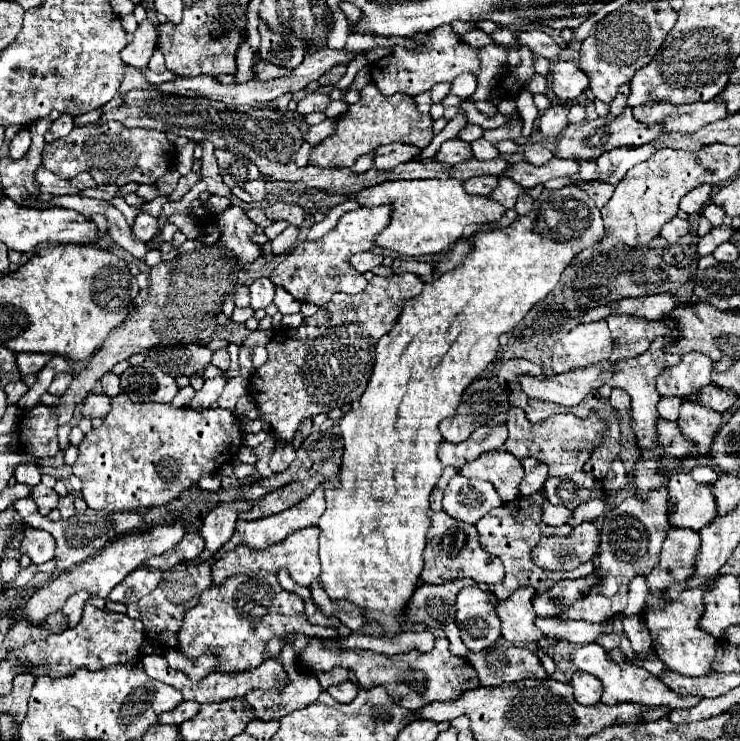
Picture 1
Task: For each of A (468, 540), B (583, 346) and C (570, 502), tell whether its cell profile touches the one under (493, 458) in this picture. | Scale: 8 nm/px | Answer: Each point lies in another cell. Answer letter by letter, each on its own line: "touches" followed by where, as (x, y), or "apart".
A: apart
B: apart
C: apart

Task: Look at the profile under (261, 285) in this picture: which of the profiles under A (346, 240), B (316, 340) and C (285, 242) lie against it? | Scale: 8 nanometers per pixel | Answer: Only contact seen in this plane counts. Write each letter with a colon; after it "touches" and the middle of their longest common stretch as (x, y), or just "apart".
A: touches (272, 281)
B: apart
C: apart

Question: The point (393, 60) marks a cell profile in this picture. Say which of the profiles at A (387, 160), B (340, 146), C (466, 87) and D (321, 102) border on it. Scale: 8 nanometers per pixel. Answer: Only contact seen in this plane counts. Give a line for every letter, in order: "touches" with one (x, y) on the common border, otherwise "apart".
A: apart
B: touches (392, 93)
C: touches (464, 73)
D: apart

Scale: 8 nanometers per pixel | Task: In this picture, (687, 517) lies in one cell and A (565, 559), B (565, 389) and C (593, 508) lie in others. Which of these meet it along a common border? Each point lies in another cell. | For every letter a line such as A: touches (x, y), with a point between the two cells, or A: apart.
A: apart
B: touches (667, 480)
C: apart

